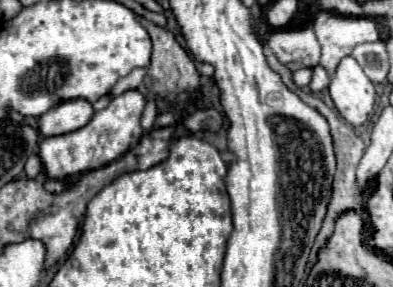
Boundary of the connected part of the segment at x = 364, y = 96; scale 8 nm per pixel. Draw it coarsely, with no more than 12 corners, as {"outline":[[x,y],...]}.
{"outline":[[354,57],[338,65],[330,97],[350,125],[368,121],[376,91]]}

